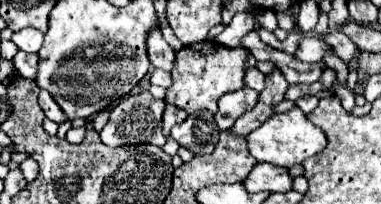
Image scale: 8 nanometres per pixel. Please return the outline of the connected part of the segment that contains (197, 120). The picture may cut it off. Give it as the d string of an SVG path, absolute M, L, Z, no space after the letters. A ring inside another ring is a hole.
M196 111L192 113L184 123L172 127L170 137L180 143L180 147L186 147L198 155L210 155L218 143L218 127L214 121L214 115L208 115L208 111Z

